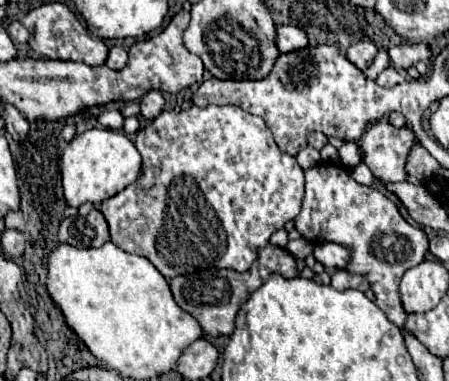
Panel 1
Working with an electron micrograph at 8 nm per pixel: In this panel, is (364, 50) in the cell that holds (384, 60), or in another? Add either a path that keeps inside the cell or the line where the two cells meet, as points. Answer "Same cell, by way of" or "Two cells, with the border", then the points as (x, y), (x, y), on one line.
Two cells, with the border (363, 70), (366, 70), (372, 64), (372, 61), (376, 58), (376, 55), (379, 53), (379, 50)

